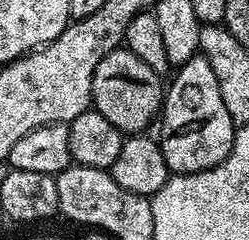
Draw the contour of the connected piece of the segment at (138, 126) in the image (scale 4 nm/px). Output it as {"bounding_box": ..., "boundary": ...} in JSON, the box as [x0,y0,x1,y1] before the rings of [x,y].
{"bounding_box":[91,48,163,136],"boundary":[[[118,48],[107,52],[103,60],[99,60],[95,68],[95,76],[91,80],[91,88],[93,89],[92,109],[107,116],[107,120],[111,120],[111,124],[115,124],[115,128],[119,128],[125,136],[137,136],[148,131],[145,129],[148,128],[149,121],[152,118],[154,121],[163,109],[162,75],[156,74],[150,66],[143,64],[143,60],[139,60],[139,56],[135,56],[128,48]]]}

